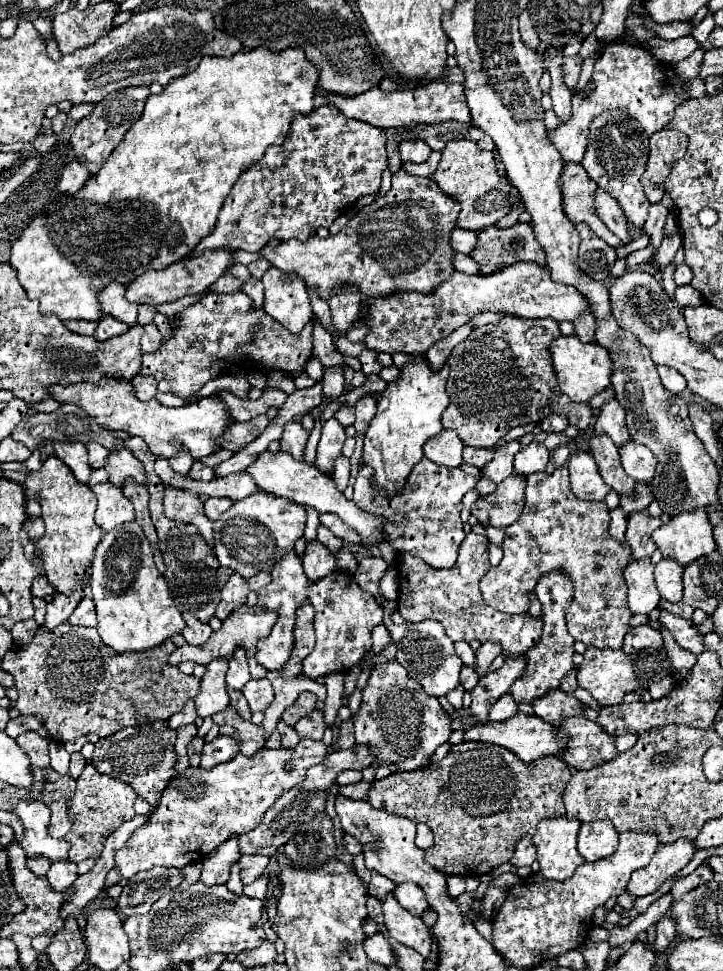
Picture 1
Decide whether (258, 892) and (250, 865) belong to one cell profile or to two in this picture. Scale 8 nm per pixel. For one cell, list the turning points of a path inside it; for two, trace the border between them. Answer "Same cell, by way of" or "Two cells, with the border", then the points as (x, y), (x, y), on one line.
Two cells, with the border (245, 885), (250, 885), (252, 884), (252, 882), (255, 882), (266, 871)

